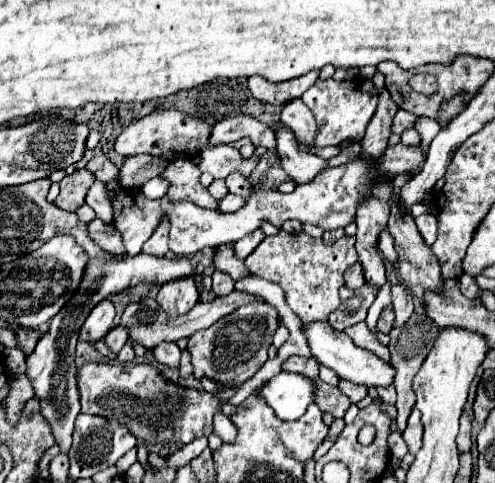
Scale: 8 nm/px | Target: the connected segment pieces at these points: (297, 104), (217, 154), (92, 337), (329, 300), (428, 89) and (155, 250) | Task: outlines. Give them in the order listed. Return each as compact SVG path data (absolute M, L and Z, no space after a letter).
M293 99L293 103L285 103L281 111L281 123L289 127L297 139L297 143L313 147L317 137L317 123L313 113L301 103L301 99Z
M217 145L201 151L201 171L211 173L215 179L227 179L231 173L241 173L243 177L251 177L253 169L257 167L255 159L261 159L261 156L267 152L263 147L257 147L255 153L245 161L239 153L239 149L231 145Z
M109 299L101 301L91 313L89 317L85 319L83 327L81 327L81 339L83 341L89 341L89 343L95 343L99 339L103 339L107 335L107 331L111 329L113 325L113 317L115 317L115 307Z
M281 231L275 237L265 237L259 247L245 259L245 263L251 269L251 275L281 285L289 307L299 315L303 323L327 321L329 313L341 305L339 287L343 285L345 269L357 263L355 237L345 235L329 245L323 239L309 237L305 233Z
M413 75L411 79L409 79L409 85L415 89L415 91L419 91L419 93L423 93L423 95L433 95L433 93L437 93L437 81L435 81L435 77L431 77L431 75Z
M161 223L161 227L157 227L157 231L149 237L149 241L143 245L143 253L147 255L155 255L155 257L165 257L169 247L167 247L167 233L169 233L169 223Z

